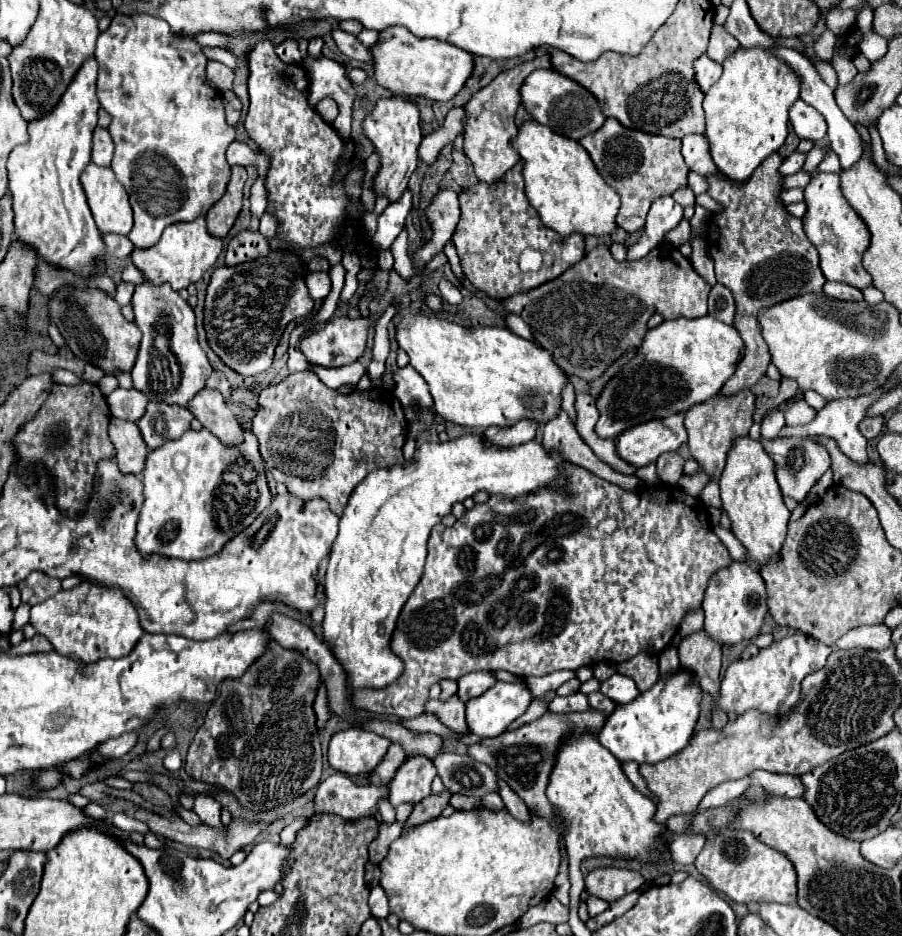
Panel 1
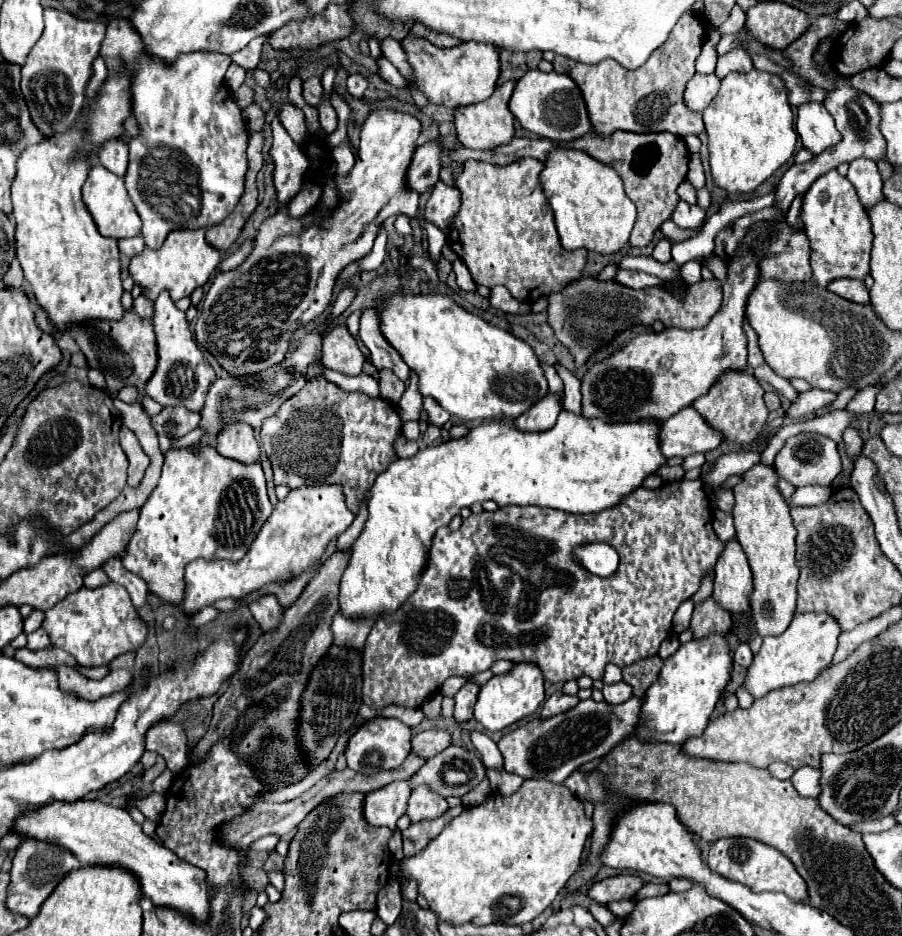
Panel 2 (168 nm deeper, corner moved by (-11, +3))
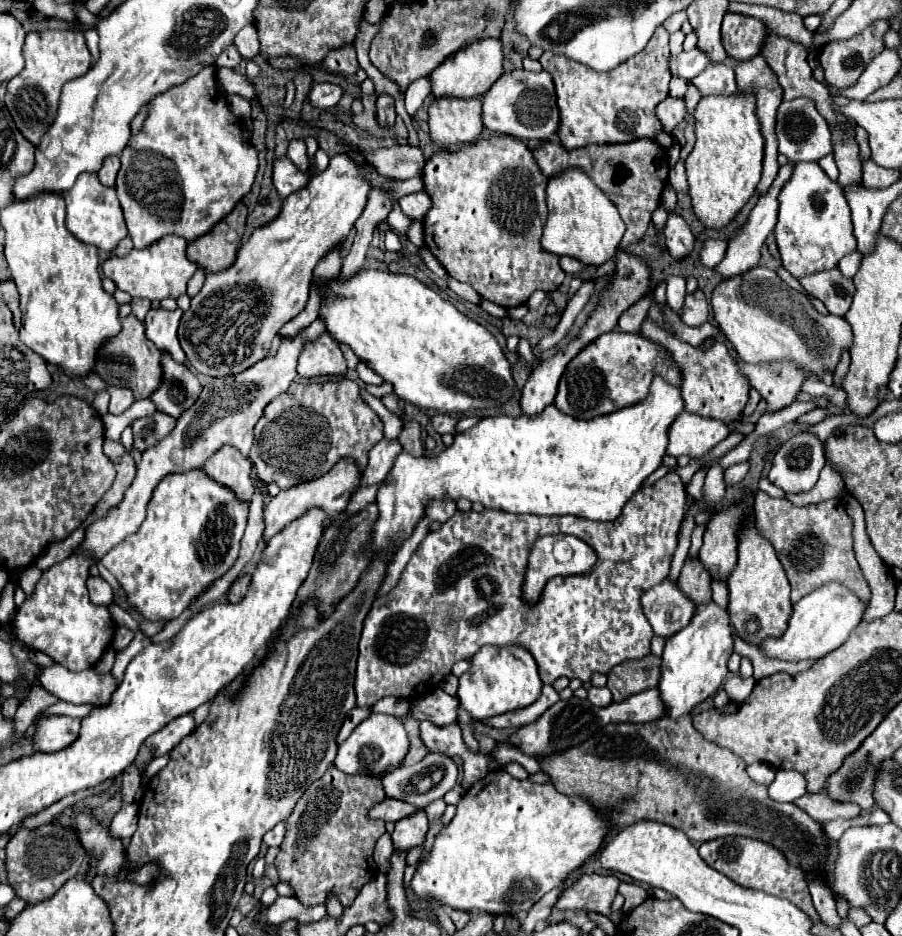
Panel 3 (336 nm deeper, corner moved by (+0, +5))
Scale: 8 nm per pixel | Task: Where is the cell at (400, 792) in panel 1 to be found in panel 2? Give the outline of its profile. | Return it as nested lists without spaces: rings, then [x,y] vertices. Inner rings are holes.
[[[421,784],[411,790],[409,802],[407,802],[407,814],[411,822],[419,822],[425,818],[435,818],[443,816],[447,812],[447,802],[443,796],[433,792],[427,784]]]

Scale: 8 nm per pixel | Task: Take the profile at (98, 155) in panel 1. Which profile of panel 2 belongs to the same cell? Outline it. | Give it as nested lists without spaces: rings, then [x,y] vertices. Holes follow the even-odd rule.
[[[111,138],[101,144],[97,160],[107,170],[123,176],[127,170],[127,144],[121,138]]]

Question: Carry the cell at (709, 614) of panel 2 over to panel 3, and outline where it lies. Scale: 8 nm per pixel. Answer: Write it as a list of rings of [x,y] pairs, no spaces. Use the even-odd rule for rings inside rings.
[[[686,558],[678,578],[678,586],[694,604],[706,604],[712,600],[710,582],[712,578],[708,570],[702,566],[702,562],[698,558]]]

